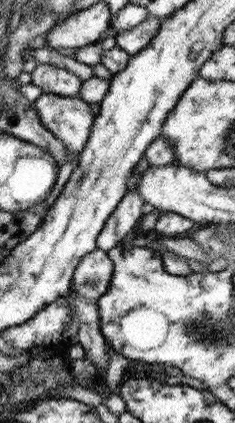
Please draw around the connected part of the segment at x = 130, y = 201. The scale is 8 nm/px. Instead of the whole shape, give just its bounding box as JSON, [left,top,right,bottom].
[95,191,145,252]

